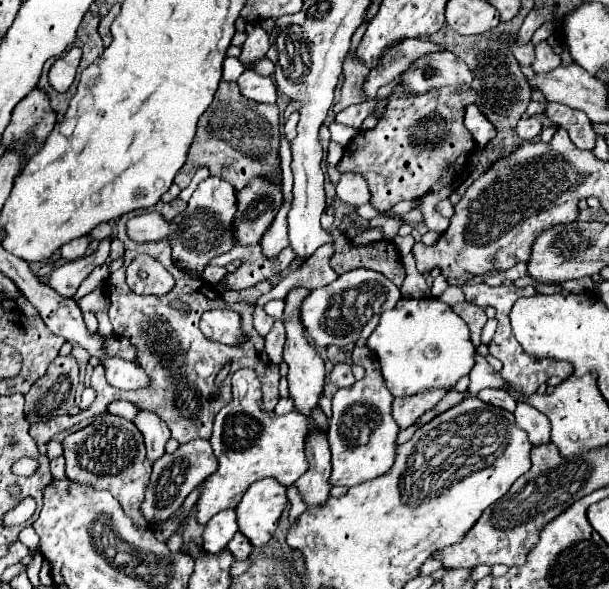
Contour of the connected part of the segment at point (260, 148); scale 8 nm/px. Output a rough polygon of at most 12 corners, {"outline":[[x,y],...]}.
{"outline":[[220,81],[174,183],[282,181],[278,105]]}

